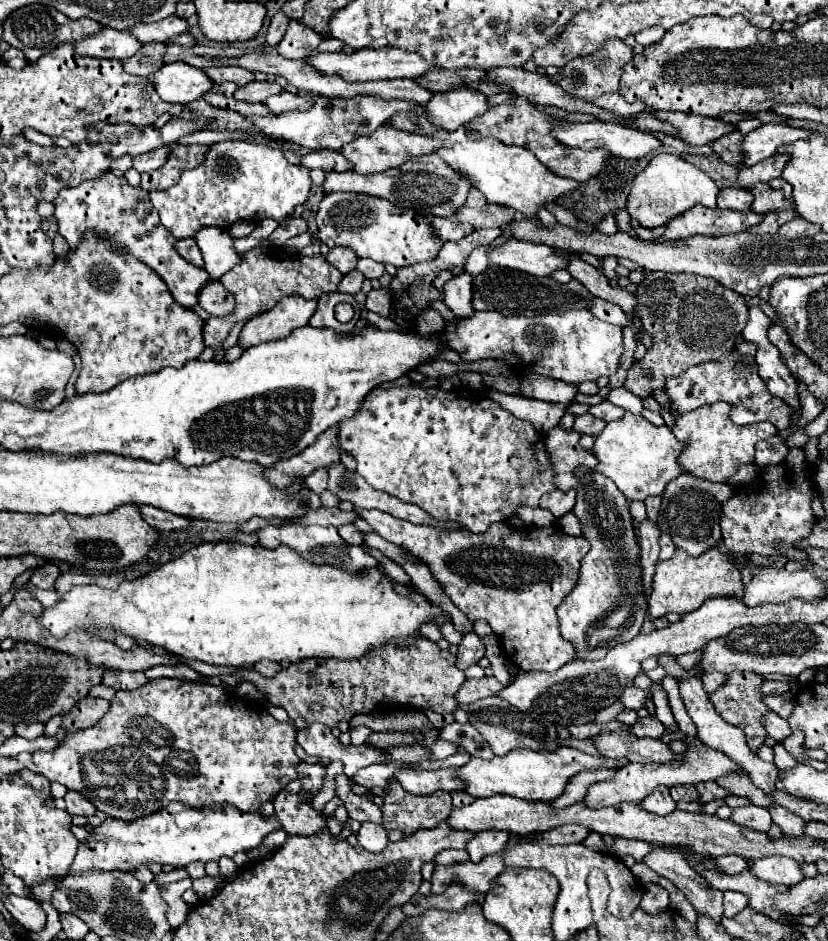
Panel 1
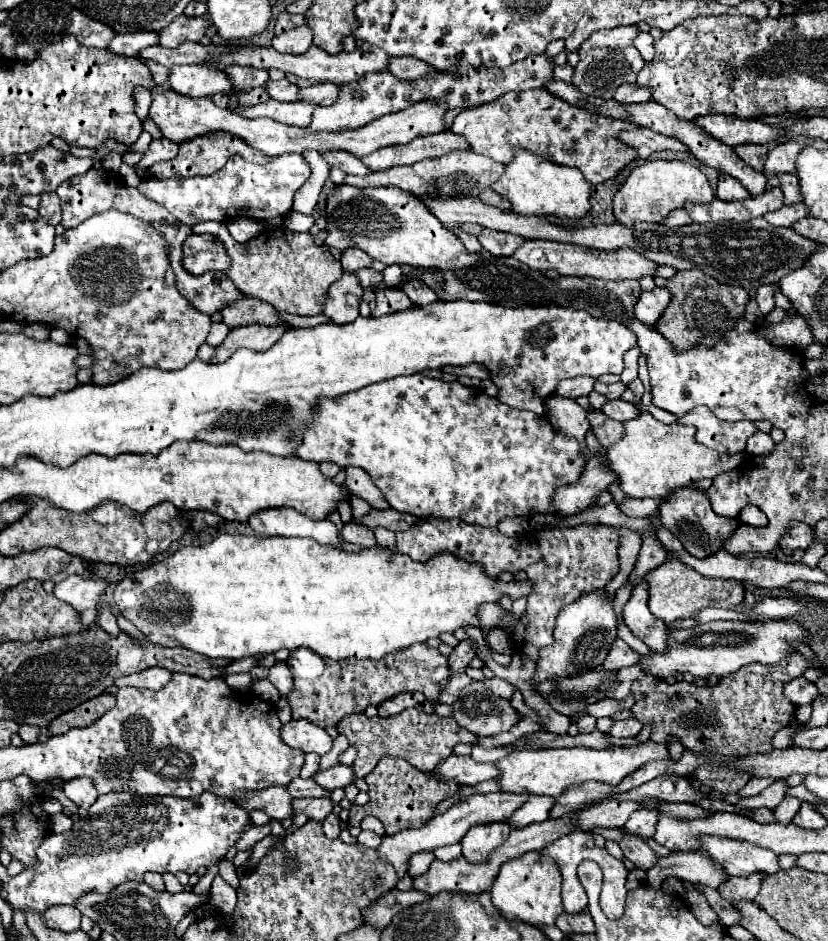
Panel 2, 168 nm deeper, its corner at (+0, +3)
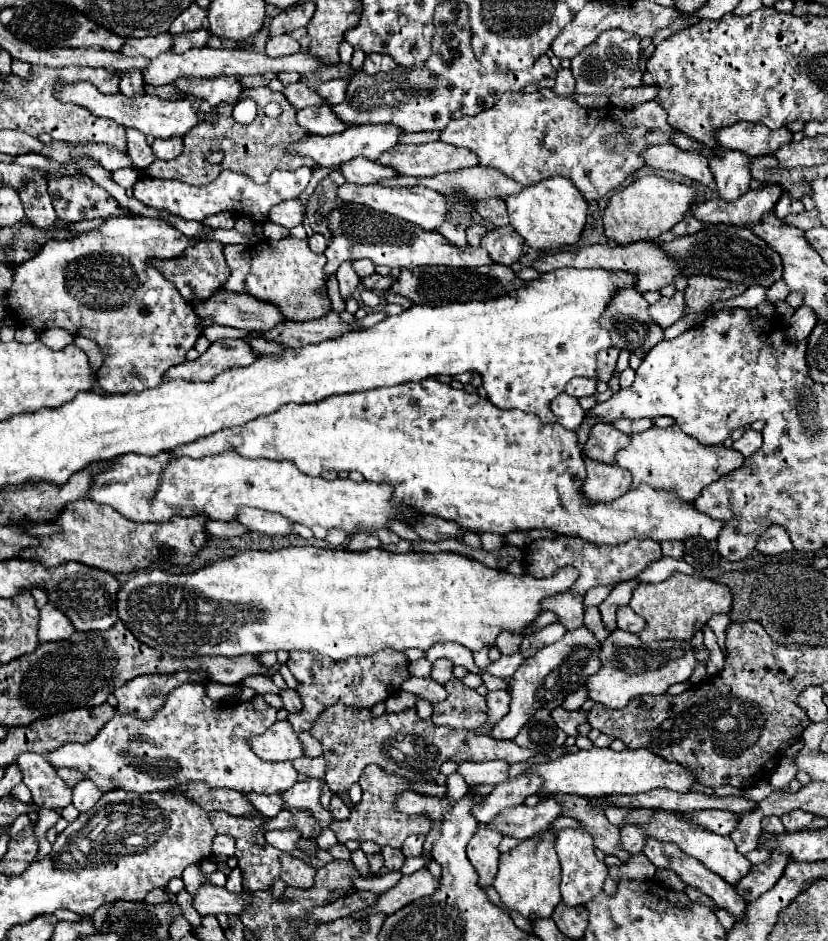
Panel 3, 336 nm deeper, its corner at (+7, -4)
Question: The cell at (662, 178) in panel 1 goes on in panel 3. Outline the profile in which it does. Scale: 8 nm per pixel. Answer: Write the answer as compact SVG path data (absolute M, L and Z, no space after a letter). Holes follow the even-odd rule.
M656 175L640 177L610 197L604 211L604 233L608 239L614 239L620 245L628 245L632 241L654 241L682 221L692 201L694 189L686 183L668 181Z

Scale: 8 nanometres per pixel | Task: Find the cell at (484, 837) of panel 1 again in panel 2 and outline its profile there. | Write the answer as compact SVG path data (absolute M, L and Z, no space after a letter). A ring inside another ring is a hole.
M505 822L473 826L461 840L463 856L473 864L485 862L489 858L489 854L507 840L509 832L511 832L511 828Z

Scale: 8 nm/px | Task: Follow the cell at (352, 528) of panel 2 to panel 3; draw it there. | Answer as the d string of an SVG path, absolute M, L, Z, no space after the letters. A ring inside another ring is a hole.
M356 533L348 541L348 551L366 551L372 547L380 547L380 541L372 535L366 535L366 533Z

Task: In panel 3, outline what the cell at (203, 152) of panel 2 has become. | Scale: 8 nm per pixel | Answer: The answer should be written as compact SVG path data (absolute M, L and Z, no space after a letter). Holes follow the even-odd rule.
M268 87L258 89L244 89L240 93L240 99L252 97L258 103L258 115L250 125L240 125L232 119L232 107L234 105L222 105L216 109L214 123L198 123L198 127L190 129L184 135L184 149L174 161L154 161L148 169L144 169L144 175L156 177L156 179L170 179L170 181L182 181L190 185L206 185L212 183L222 169L230 169L236 173L250 175L256 183L264 183L272 171L276 169L298 169L302 165L314 167L310 159L294 159L292 155L282 155L282 147L286 143L294 143L294 139L304 139L306 131L294 123L294 107L286 103L286 97L282 93L274 93ZM268 103L278 103L282 113L278 117L268 117L264 113L264 107ZM220 151L224 155L222 163L212 165L208 161L208 155Z

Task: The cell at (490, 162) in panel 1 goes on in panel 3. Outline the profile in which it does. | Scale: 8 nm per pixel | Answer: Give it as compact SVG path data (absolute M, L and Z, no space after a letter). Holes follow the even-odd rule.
M548 177L534 185L524 185L520 193L504 199L510 225L534 249L556 249L580 239L586 223L586 199L566 177Z

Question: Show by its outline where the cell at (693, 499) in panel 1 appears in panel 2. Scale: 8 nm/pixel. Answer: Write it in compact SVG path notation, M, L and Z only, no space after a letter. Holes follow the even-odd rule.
M679 488L679 492L675 490L659 506L659 520L661 520L661 526L671 530L683 542L683 548L689 554L693 554L695 558L713 556L715 552L719 552L723 548L723 542L727 540L727 536L733 530L737 530L737 520L715 514L711 510L711 504L709 504L709 498L705 496L705 492L701 492L697 488Z

